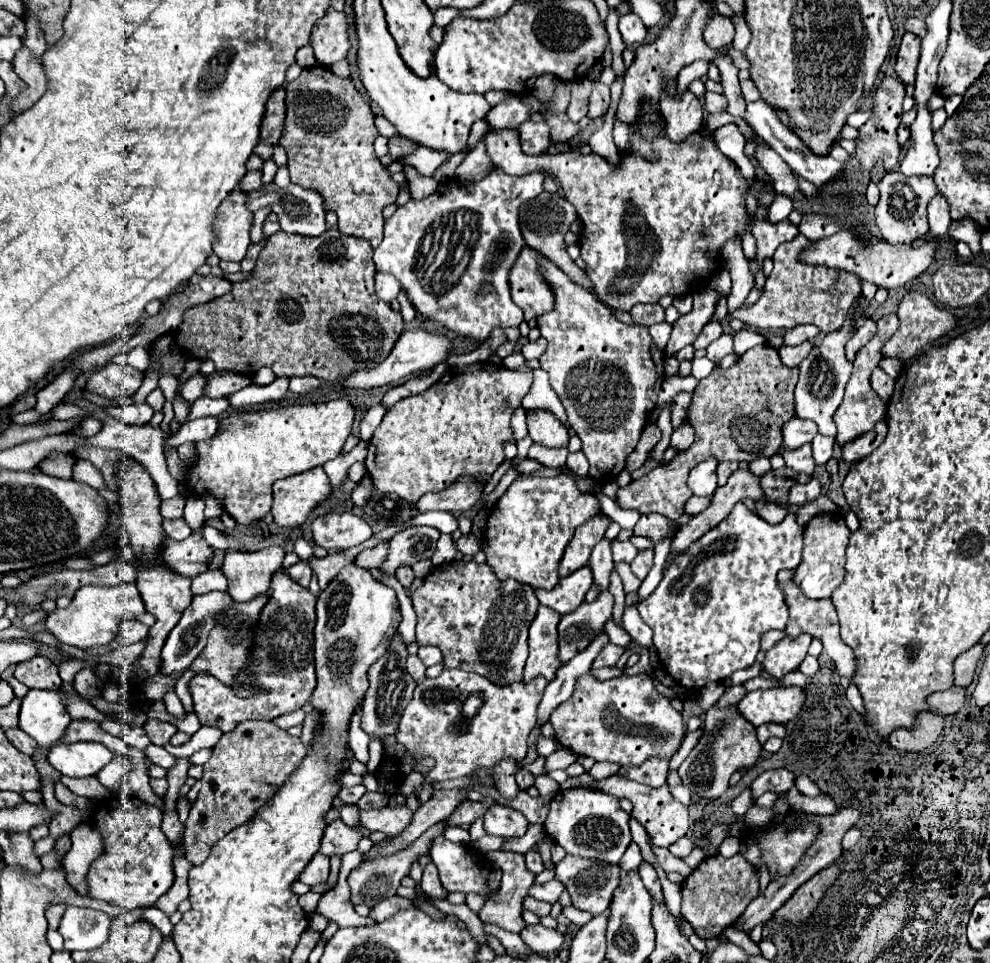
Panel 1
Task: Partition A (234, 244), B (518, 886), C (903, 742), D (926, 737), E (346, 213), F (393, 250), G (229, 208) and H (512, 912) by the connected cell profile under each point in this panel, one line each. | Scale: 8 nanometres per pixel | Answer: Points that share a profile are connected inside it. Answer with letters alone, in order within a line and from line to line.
A G
B H
C D
E
F

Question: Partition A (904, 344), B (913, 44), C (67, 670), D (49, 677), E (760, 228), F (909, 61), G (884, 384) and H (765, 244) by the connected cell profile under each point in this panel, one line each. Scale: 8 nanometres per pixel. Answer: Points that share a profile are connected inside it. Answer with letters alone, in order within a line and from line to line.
A
B F
C
D
E H
G

